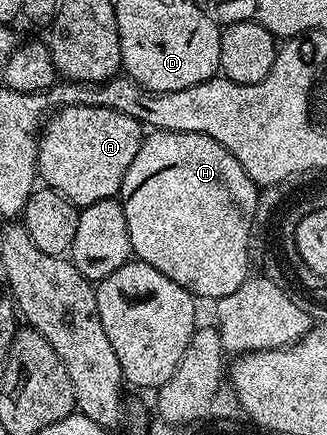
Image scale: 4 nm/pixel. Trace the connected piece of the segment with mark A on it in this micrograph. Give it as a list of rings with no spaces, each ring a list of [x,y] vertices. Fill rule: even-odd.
[[[64,105],[46,118],[38,136],[38,176],[46,188],[56,189],[76,207],[118,198],[125,171],[129,171],[144,136],[144,126],[129,115],[121,115],[121,111],[96,105]]]

